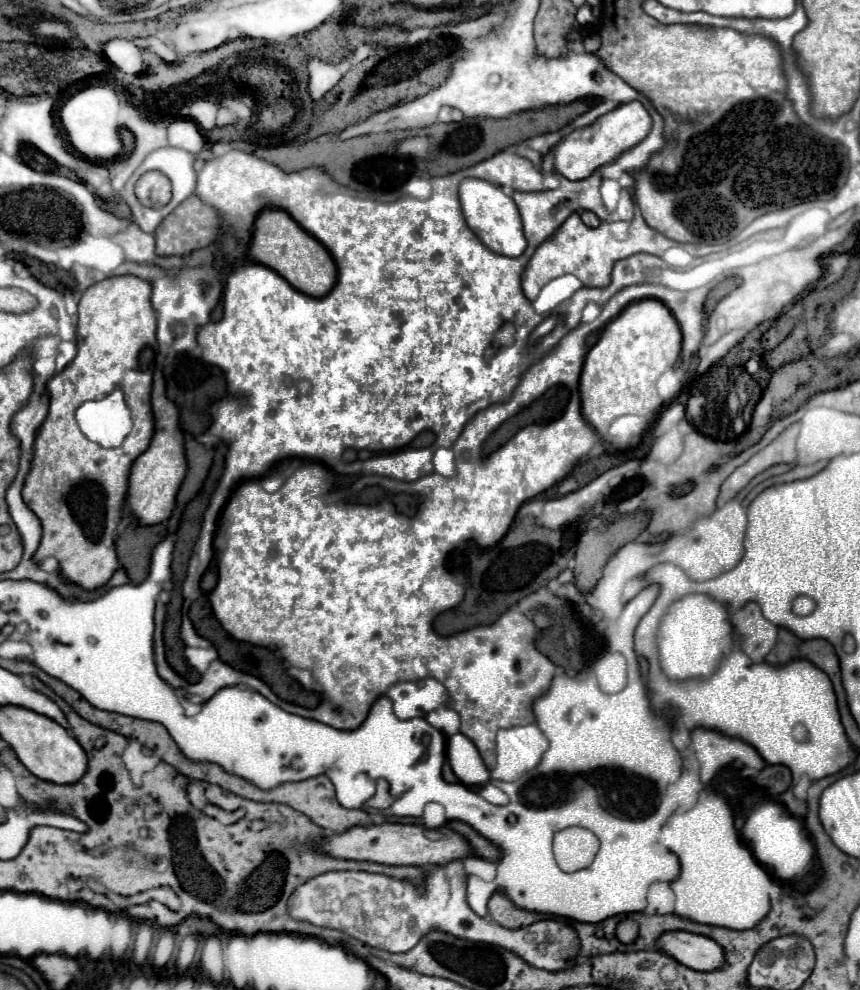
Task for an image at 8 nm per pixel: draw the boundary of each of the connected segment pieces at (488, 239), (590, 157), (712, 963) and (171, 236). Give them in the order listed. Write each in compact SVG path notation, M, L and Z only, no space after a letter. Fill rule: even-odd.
M464 177L458 185L458 197L466 225L478 235L478 239L494 253L518 257L526 249L526 239L522 233L522 221L516 209L516 203L506 195L498 185L492 185L478 177Z
M632 101L626 105L618 105L616 109L608 111L606 115L598 117L594 123L594 133L590 139L582 137L582 129L574 129L570 133L566 133L554 147L554 169L572 179L586 179L592 175L594 169L610 163L612 159L616 159L622 151L634 147L636 143L640 143L648 131L652 127L652 119L648 115L648 111L642 107L640 101Z
M688 931L662 933L658 945L664 953L668 953L670 957L694 971L712 971L724 965L722 947L704 935Z
M196 195L182 201L156 229L156 253L158 255L184 255L194 249L206 247L218 235L218 215L212 207L204 205Z

